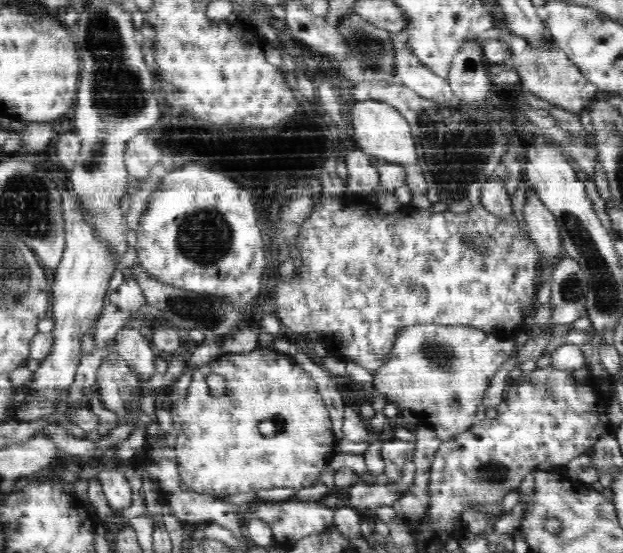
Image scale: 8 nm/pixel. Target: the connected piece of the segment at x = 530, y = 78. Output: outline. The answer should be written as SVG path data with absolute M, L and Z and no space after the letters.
M504 28L501 29L499 39L506 42L511 51L511 68L519 73L520 84L517 90L531 92L535 98L541 98L565 112L580 115L586 110L591 98L599 91L596 86L586 80L581 71L568 60L565 53L554 45L554 40L549 38L545 46L532 46L525 42L513 42L513 35Z

